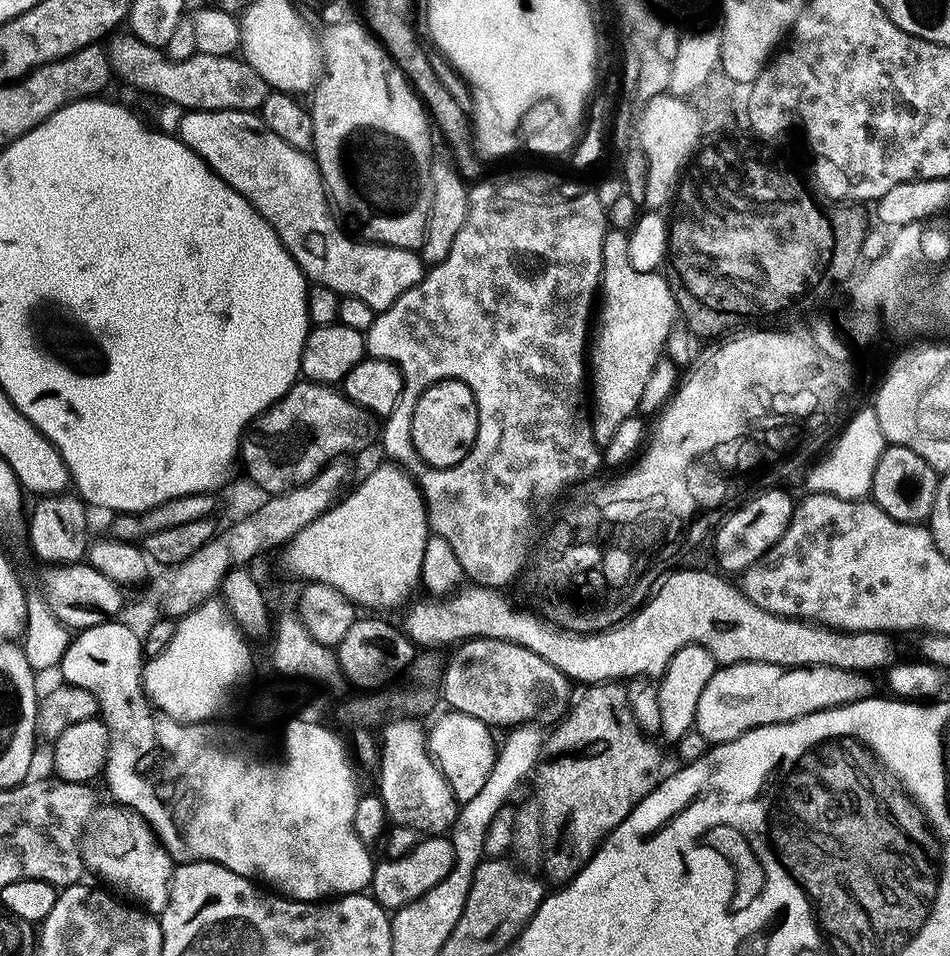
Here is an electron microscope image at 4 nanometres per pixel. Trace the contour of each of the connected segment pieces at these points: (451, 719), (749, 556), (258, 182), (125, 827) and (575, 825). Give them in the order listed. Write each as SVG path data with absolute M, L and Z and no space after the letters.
M451 710L445 713L445 716L437 715L436 725L427 729L428 751L432 753L432 759L436 761L457 801L463 802L474 798L474 794L486 786L486 778L490 778L498 755L498 744L492 741L493 729L478 718Z
M783 487L757 491L740 507L729 512L715 529L716 560L725 573L743 574L750 566L754 566L754 562L764 557L766 550L770 550L770 546L774 546L778 538L782 538L794 507L794 500L791 500L784 491Z
M218 110L217 112L185 111L180 120L178 138L190 150L197 152L212 168L222 182L229 184L242 198L246 198L270 222L274 234L286 246L294 262L303 270L312 284L321 284L334 290L341 297L353 296L366 302L376 314L385 312L405 290L412 288L424 277L426 265L411 248L387 248L385 244L357 242L343 227L339 228L328 217L329 195L325 191L319 166L308 152L282 142L274 130L270 130L256 112Z
M116 802L111 803L105 808L104 805L97 807L84 828L84 836L80 840L84 867L89 873L101 876L105 885L113 884L108 886L117 893L125 892L120 894L125 897L133 896L128 898L135 901L139 907L159 914L164 911L168 901L168 887L172 881L174 861L161 844L160 837L134 809L125 808Z
M609 682L606 684L589 684L583 689L585 692L581 694L580 701L572 708L572 713L569 714L568 720L564 720L551 733L547 733L542 749L545 757L537 763L534 769L534 780L536 776L536 793L535 797L538 799L540 806L540 813L542 814L542 830L544 831L544 850L542 853L542 869L543 875L549 881L553 880L553 885L563 886L569 880L573 880L582 869L590 862L590 858L597 852L605 838L617 828L617 826L627 818L629 814L642 802L642 798L646 798L646 794L650 794L660 784L666 775L664 769L664 756L660 753L660 748L655 744L653 737L649 733L643 732L638 726L638 722L634 718L634 714L630 710L630 702L626 696L626 687L620 682Z

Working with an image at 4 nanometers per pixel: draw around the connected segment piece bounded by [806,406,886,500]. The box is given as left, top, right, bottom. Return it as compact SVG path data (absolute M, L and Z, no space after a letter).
M875 407L858 409L849 420L847 417L846 423L839 429L834 443L827 449L828 457L820 465L817 463L807 473L807 491L829 492L847 500L865 499L872 491L874 470L878 466L878 458L882 458L885 447L886 441L882 434L882 426L878 426Z

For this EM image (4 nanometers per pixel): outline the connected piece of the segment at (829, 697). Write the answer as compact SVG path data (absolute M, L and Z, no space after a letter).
M758 662L725 664L717 667L710 682L706 682L706 690L702 690L702 698L698 698L694 728L709 745L725 744L755 728L785 724L806 714L867 700L873 695L868 680L871 679L863 672L834 666L783 668Z

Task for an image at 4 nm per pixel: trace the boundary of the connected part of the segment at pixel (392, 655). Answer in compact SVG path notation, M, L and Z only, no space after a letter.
M368 614L365 618L358 618L354 626L342 642L336 645L334 651L340 660L344 671L345 681L349 685L357 684L360 690L379 690L392 683L400 673L410 666L416 657L417 645L413 644L399 627L391 628L384 620L375 620L375 615Z

